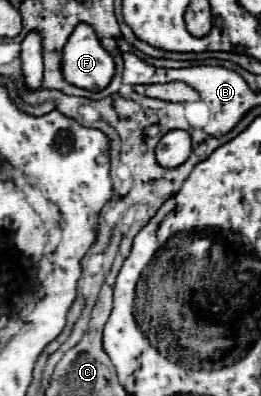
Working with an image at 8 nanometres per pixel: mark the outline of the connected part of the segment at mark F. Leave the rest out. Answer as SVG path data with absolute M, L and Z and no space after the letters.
M79 24L63 48L63 78L79 88L97 92L107 88L113 78L113 58L101 48L95 32L87 24Z

